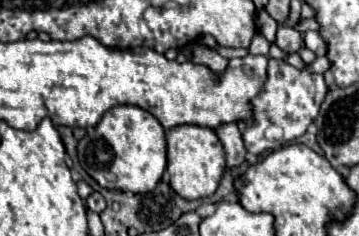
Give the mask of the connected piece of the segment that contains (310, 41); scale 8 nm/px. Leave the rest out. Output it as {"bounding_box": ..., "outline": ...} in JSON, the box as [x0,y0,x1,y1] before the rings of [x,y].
{"bounding_box":[304,31,326,57],"outline":[[[316,31],[304,34],[304,46],[315,53],[317,57],[326,55],[326,44]]]}

